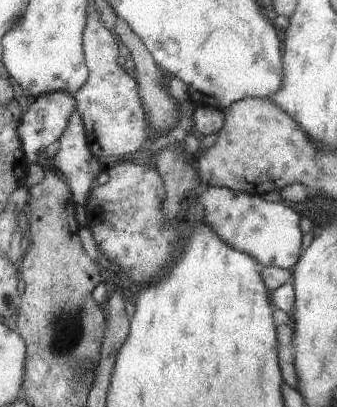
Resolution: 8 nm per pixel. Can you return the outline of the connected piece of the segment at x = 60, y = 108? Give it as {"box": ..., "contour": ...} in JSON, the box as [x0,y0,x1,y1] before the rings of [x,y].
{"box":[17,92,77,171],"contour":[[[54,92],[38,96],[28,111],[26,110],[26,113],[21,117],[17,134],[25,155],[27,171],[28,165],[37,159],[40,148],[48,147],[61,138],[73,112],[77,112],[77,101],[73,95],[66,92]]]}

